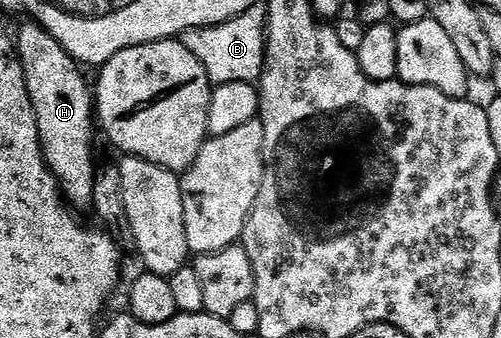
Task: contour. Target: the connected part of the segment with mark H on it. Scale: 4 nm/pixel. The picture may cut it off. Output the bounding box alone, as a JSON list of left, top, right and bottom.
[16,20,96,207]

